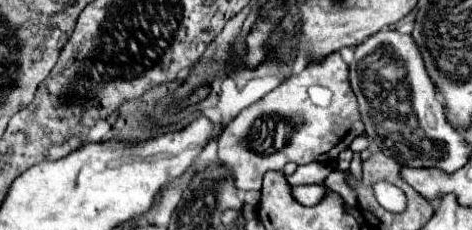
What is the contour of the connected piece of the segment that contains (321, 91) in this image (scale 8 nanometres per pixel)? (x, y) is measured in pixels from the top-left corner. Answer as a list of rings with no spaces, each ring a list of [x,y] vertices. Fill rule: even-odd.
[[[335,52],[329,54],[323,64],[309,64],[301,74],[287,78],[231,120],[219,136],[219,164],[227,164],[233,170],[239,190],[260,191],[265,172],[281,170],[287,162],[333,164],[339,152],[347,150],[349,144],[363,134],[365,128],[359,120],[357,100],[349,86],[349,68],[341,54]],[[277,120],[293,126],[291,138],[283,146],[279,146],[275,138]]]

